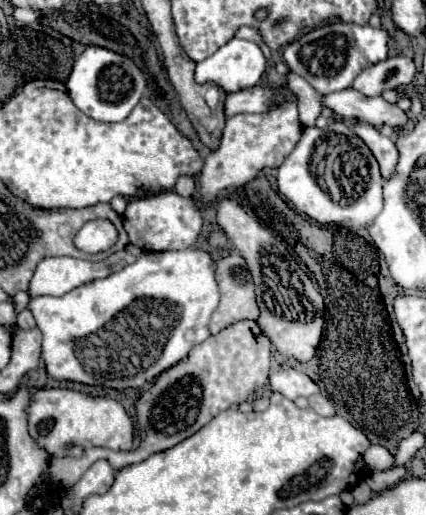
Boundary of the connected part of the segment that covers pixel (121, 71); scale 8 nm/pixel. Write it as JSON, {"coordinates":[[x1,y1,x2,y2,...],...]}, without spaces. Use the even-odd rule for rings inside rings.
{"coordinates":[[87,47,75,61,73,71,67,79,67,89,75,107,81,109,91,119,103,123,125,121,133,107,139,103,145,87,147,87,145,73,129,57,107,51,103,47]]}

